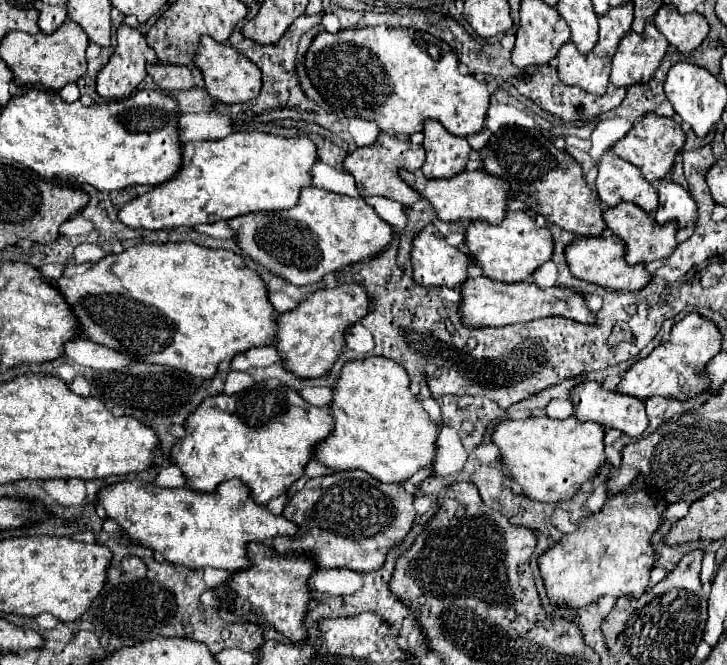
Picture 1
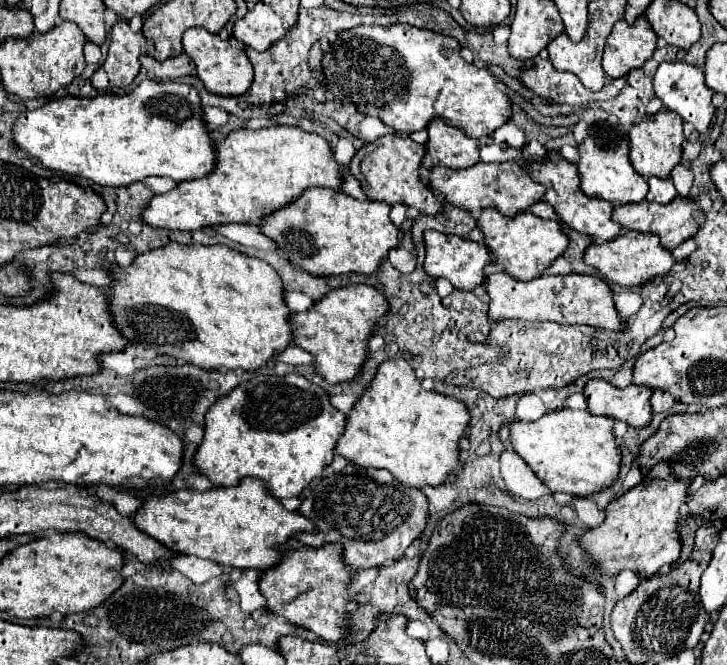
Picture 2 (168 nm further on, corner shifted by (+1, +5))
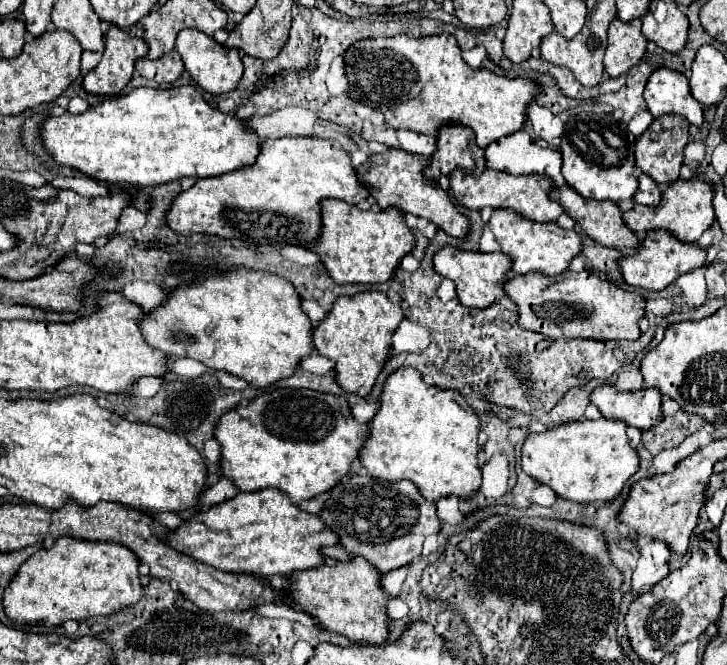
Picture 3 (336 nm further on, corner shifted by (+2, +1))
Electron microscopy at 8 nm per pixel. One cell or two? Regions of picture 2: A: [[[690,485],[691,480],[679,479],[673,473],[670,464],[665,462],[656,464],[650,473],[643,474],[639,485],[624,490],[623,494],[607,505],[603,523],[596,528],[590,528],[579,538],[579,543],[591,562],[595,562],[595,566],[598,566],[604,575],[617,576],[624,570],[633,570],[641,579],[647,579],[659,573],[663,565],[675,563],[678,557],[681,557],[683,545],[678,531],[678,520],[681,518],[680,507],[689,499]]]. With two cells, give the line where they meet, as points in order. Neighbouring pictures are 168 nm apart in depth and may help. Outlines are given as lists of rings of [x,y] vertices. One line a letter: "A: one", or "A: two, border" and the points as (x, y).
A: one

